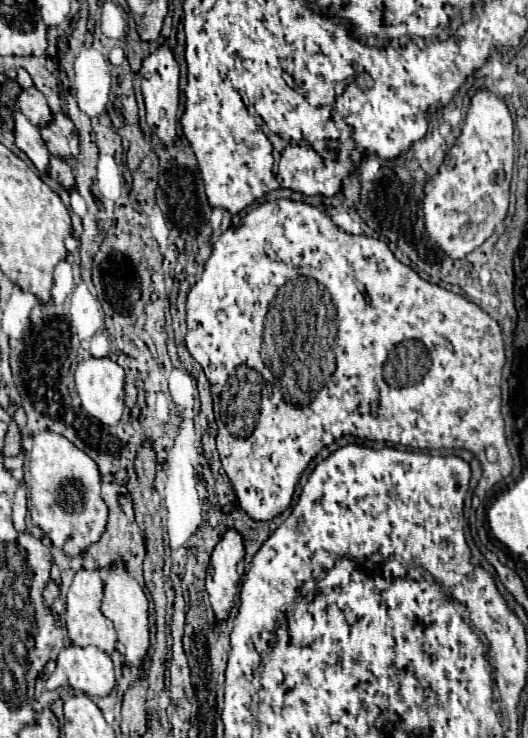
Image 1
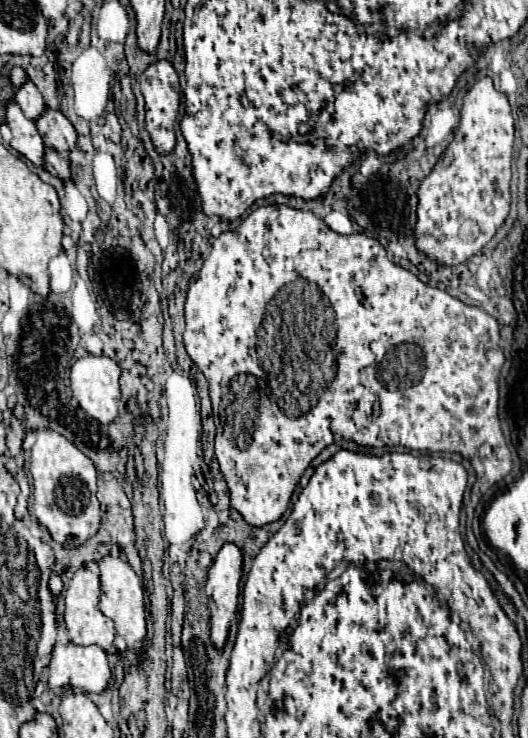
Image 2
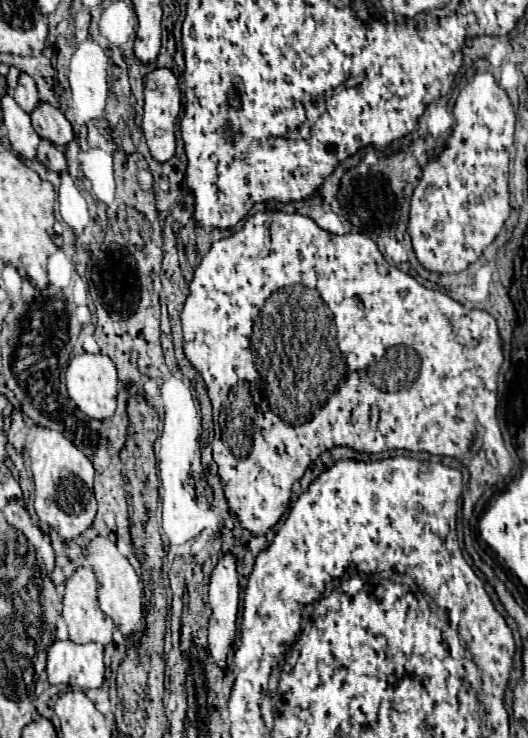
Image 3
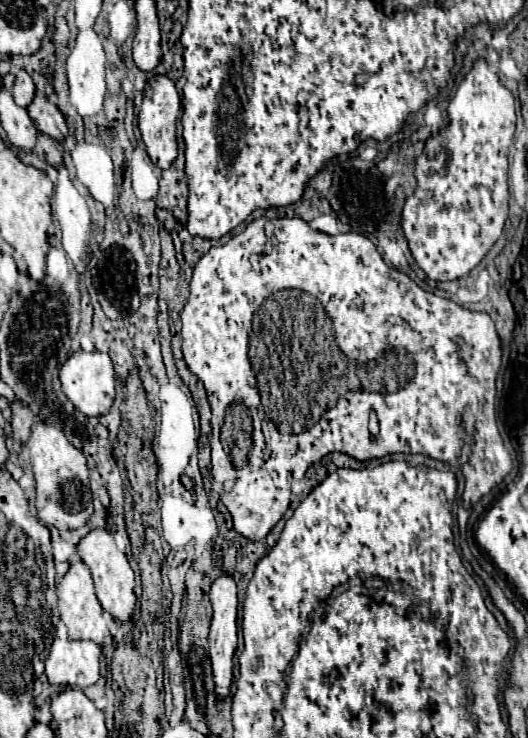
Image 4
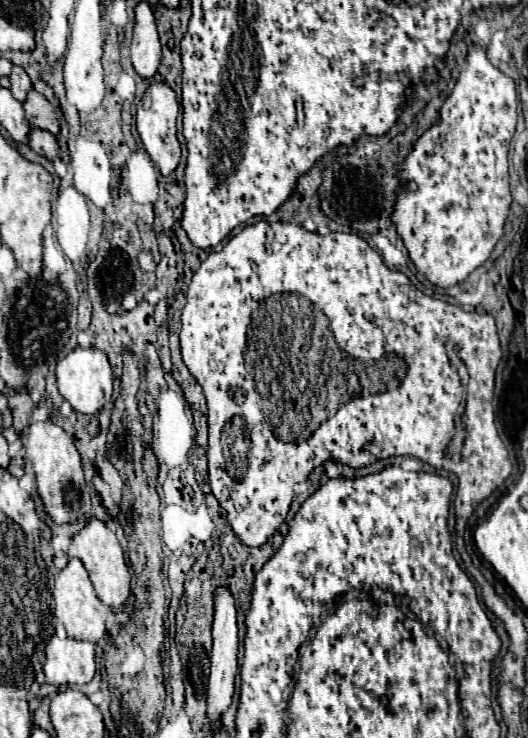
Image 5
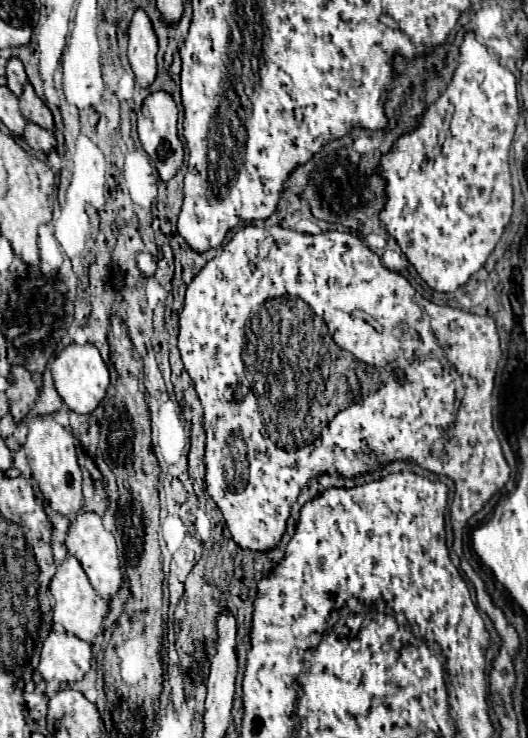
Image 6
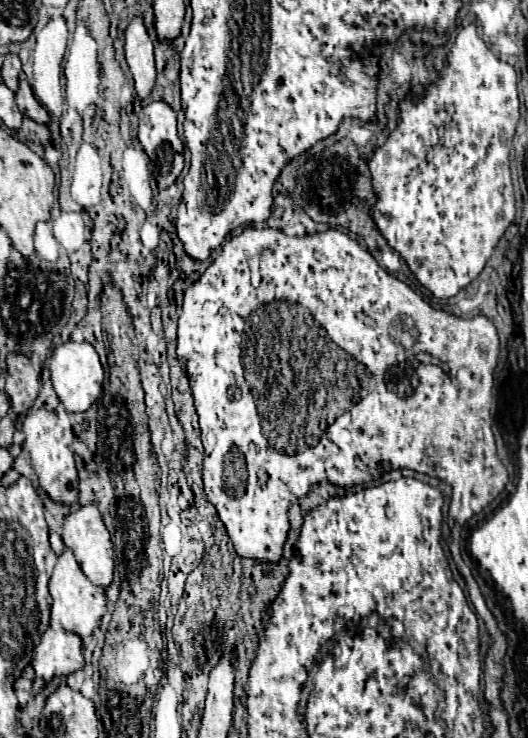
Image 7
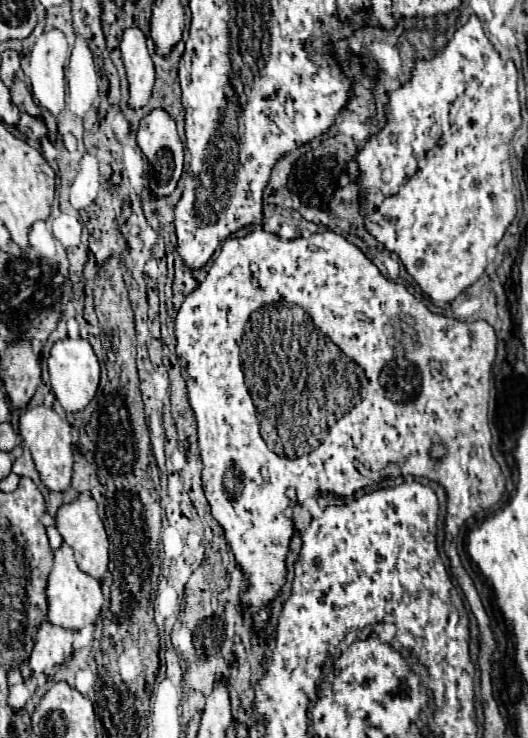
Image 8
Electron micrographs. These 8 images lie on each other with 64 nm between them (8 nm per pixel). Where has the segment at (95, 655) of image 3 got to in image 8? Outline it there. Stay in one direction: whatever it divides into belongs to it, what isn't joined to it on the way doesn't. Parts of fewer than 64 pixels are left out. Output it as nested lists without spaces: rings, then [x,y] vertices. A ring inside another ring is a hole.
[[[42,622],[28,664],[34,672],[42,672],[50,678],[56,666],[62,666],[72,658],[72,652],[72,632],[50,622]]]

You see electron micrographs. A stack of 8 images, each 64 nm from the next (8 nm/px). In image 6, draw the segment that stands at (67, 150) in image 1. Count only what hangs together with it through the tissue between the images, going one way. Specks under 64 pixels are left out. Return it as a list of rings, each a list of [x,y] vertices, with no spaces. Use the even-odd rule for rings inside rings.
[[[26,84],[24,94],[20,96],[20,110],[28,122],[34,122],[46,130],[54,130],[54,118],[50,108],[40,100],[30,84]]]

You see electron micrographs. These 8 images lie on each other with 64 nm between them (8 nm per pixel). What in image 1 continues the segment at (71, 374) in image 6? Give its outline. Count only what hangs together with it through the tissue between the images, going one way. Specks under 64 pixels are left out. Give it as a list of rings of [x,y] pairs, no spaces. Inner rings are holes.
[[[88,358],[76,368],[76,392],[82,400],[82,408],[108,426],[116,426],[124,408],[124,368],[110,358]]]

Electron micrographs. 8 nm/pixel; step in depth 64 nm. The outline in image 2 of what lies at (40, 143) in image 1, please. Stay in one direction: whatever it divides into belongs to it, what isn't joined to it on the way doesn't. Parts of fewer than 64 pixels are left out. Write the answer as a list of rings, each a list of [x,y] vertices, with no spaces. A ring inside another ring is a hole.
[[[16,102],[8,104],[6,110],[6,122],[12,130],[12,142],[10,146],[14,150],[18,150],[22,156],[26,156],[36,168],[44,166],[44,144],[42,144],[42,136],[36,130],[36,124],[30,122],[20,106]]]

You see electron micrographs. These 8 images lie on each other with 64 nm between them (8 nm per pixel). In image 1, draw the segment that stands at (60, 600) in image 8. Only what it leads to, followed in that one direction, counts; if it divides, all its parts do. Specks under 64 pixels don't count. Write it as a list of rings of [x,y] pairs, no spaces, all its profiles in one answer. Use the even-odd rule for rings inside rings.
[[[80,570],[74,576],[74,582],[68,590],[68,608],[66,608],[66,628],[72,644],[76,646],[96,646],[106,654],[112,654],[116,650],[116,630],[114,624],[100,612],[100,602],[104,594],[104,582],[98,570]]]

